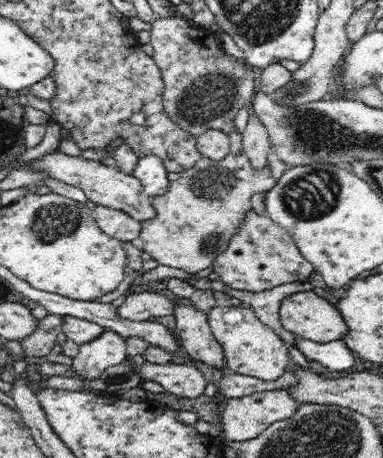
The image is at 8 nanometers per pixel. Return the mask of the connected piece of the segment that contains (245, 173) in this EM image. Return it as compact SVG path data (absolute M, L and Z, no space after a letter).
M242 148L239 153L228 153L222 160L202 157L190 170L180 173L177 180L169 182L169 188L160 196L152 197L156 209L156 218L142 222L142 232L138 244L141 250L148 252L158 265L186 270L190 274L212 267L218 254L226 250L230 237L237 231L242 217L252 210L254 194L269 191L277 183L270 171L269 156L263 167L254 167Z

